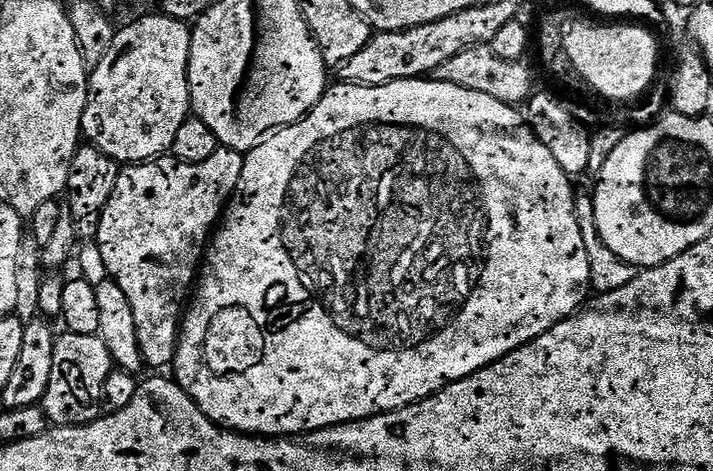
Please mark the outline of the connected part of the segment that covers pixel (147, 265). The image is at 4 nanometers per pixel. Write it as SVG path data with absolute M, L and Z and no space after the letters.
M220 146L208 159L199 162L178 161L170 156L162 156L157 162L126 166L113 181L114 188L96 228L96 240L100 243L98 251L111 281L117 284L122 294L126 294L126 302L130 302L134 310L136 337L143 349L143 359L147 363L149 360L156 370L164 370L160 368L173 363L182 317L198 280L198 269L206 252L205 245L209 243L221 219L222 209L235 195L244 162L245 157L241 153Z

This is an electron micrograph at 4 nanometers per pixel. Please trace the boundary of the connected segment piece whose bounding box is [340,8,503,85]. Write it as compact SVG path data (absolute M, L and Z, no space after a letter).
M467 8L454 13L453 16L442 16L439 20L429 24L420 24L416 28L405 28L402 32L381 32L373 35L372 41L340 69L341 79L345 83L356 85L384 85L394 80L415 80L427 77L429 75L428 64L432 64L432 60L436 60L436 56L432 56L432 48L459 48L461 52L465 52L467 48L487 45L498 34L498 26L503 26L500 20L494 20L494 18L492 20L482 20L482 16L478 16L478 20L474 20L474 18L476 18L476 14L468 14Z

